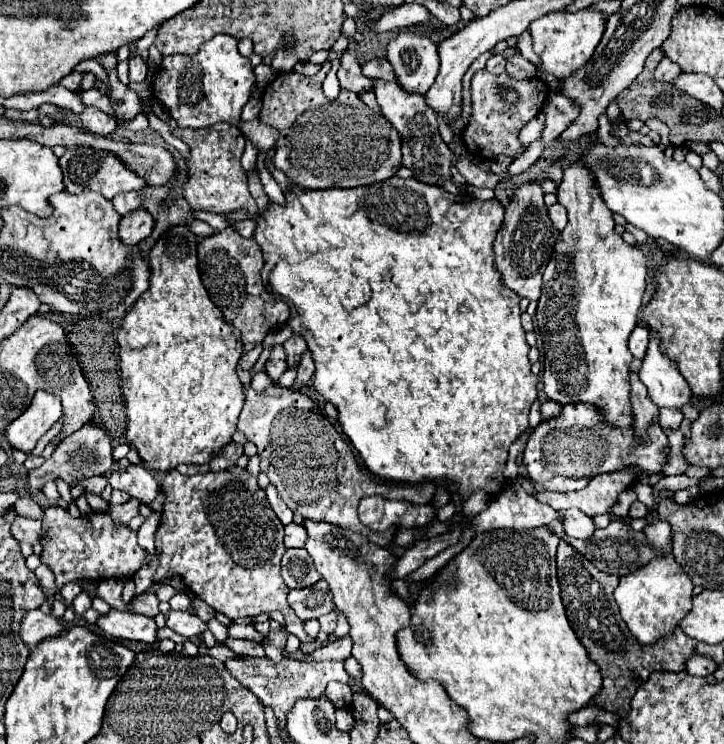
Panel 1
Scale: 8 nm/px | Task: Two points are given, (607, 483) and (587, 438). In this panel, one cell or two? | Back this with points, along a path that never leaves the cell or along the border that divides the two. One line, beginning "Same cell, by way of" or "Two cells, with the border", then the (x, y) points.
Two cells, with the border (538, 492), (577, 492), (578, 490), (583, 490), (586, 482), (598, 474), (615, 472), (616, 470), (623, 470), (632, 466), (637, 466), (642, 474)

